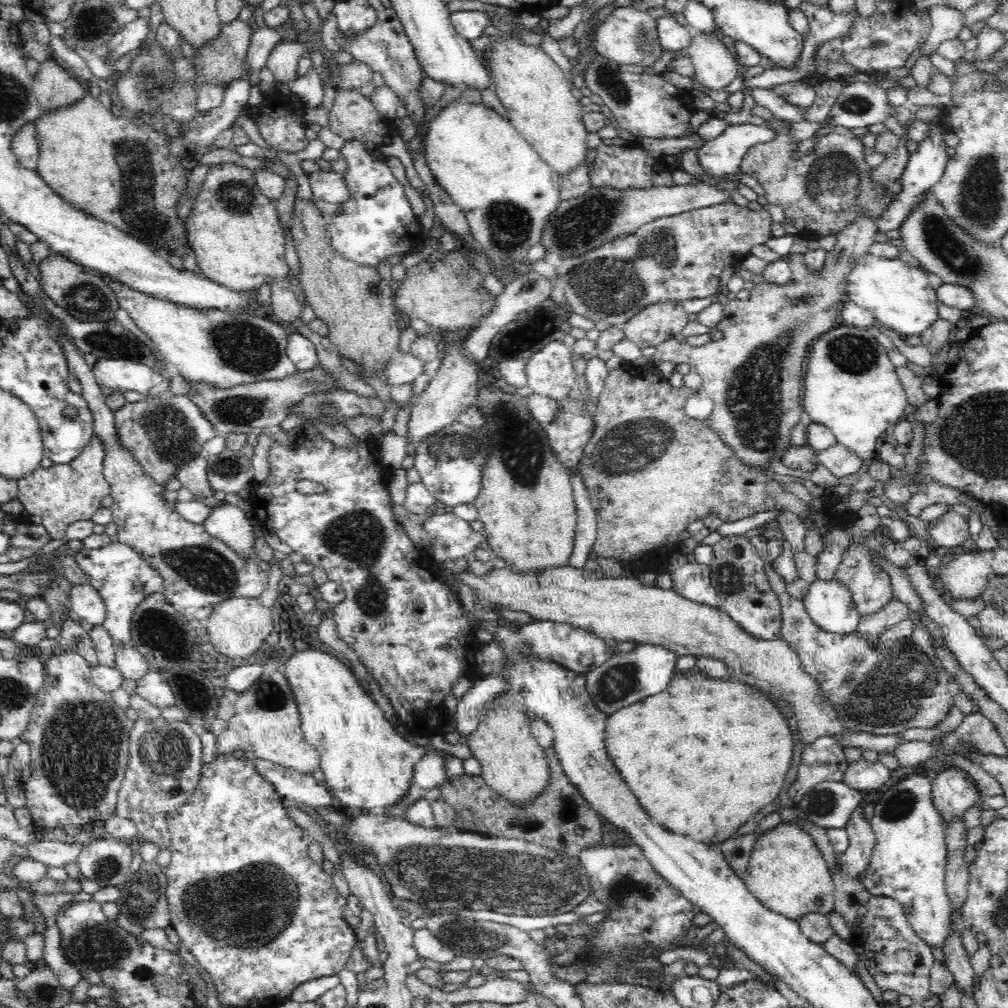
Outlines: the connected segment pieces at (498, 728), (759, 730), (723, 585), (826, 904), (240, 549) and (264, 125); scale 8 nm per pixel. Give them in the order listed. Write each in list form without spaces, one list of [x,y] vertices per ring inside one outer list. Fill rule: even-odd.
[[[502,693],[490,702],[467,745],[481,764],[481,775],[494,794],[515,806],[528,808],[544,793],[550,780],[550,767],[545,749],[532,736],[530,719],[514,706],[514,698]]]
[[[697,667],[682,673],[676,671],[668,690],[664,690],[656,696],[650,696],[638,704],[614,711],[614,714],[608,715],[605,722],[606,752],[609,754],[610,760],[618,766],[622,778],[626,778],[626,784],[630,786],[630,790],[634,790],[634,796],[638,798],[638,802],[642,802],[642,806],[646,806],[646,810],[650,810],[650,816],[654,818],[654,822],[662,822],[662,826],[670,826],[670,830],[678,830],[678,834],[690,834],[690,838],[696,838],[697,842],[708,845],[718,846],[720,842],[735,836],[738,829],[748,822],[762,806],[766,807],[770,802],[776,800],[786,772],[790,768],[792,748],[794,748],[794,740],[790,727],[788,727],[788,719],[782,715],[782,712],[770,699],[746,683],[732,678],[714,679]]]
[[[744,533],[722,537],[720,542],[712,545],[712,554],[710,576],[717,590],[720,610],[729,614],[742,631],[756,639],[781,639],[781,604],[769,583],[765,562],[756,553],[750,538]]]
[[[782,821],[772,831],[764,831],[752,848],[743,882],[748,891],[766,909],[797,921],[806,914],[829,916],[835,906],[835,883],[832,872],[807,830]]]
[[[225,503],[221,507],[212,508],[209,516],[205,518],[203,525],[210,536],[224,541],[246,561],[259,559],[252,556],[254,532],[249,514],[238,506]]]
[[[275,91],[269,95],[264,95],[261,104],[250,109],[249,116],[268,146],[288,154],[300,152],[309,144],[308,138],[304,135],[308,125],[308,122],[304,120],[306,108],[306,103],[296,93],[291,92],[288,95],[282,95]]]

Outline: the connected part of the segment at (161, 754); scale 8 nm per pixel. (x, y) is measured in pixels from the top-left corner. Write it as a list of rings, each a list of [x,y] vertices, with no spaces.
[[[140,716],[134,722],[134,726],[130,730],[128,766],[120,790],[118,790],[115,814],[130,819],[135,824],[138,830],[136,839],[140,843],[152,842],[160,850],[170,849],[171,833],[168,830],[163,814],[168,810],[174,810],[175,807],[186,804],[199,785],[201,768],[203,767],[202,746],[204,746],[199,735],[200,731],[193,725],[182,721],[168,722],[161,716],[150,721]]]

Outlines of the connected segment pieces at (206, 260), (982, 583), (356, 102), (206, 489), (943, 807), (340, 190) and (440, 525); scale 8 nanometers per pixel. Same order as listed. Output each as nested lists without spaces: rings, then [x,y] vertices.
[[[234,163],[209,165],[206,178],[200,184],[200,191],[186,217],[189,245],[201,274],[231,292],[257,292],[262,284],[272,284],[288,276],[288,264],[284,257],[285,235],[276,205],[273,199],[258,190],[253,174],[253,170]]]
[[[980,550],[956,553],[950,562],[940,567],[939,587],[948,599],[979,598],[993,576],[992,567]]]
[[[338,90],[335,94],[331,114],[328,116],[329,130],[338,134],[345,141],[361,139],[362,142],[379,144],[387,136],[387,128],[383,126],[383,117],[376,110],[370,97],[362,95],[360,90]]]
[[[197,456],[189,464],[184,464],[178,474],[176,480],[182,483],[182,487],[186,487],[193,495],[198,498],[214,497],[214,490],[209,484],[208,465],[206,456]]]
[[[956,769],[941,770],[941,772],[938,772],[938,774],[931,779],[931,785],[932,803],[934,803],[934,806],[938,809],[940,815],[942,815],[946,832],[948,823],[953,818],[962,817],[966,810],[974,805],[979,796],[979,789],[972,777],[968,776],[963,770]]]
[[[316,171],[309,175],[309,183],[314,200],[324,200],[324,202],[343,202],[347,199],[349,192],[343,184],[341,174],[336,171]]]
[[[453,512],[432,513],[423,527],[431,540],[425,552],[438,564],[448,558],[456,560],[467,557],[485,539],[483,533],[473,529],[468,521],[458,518]]]

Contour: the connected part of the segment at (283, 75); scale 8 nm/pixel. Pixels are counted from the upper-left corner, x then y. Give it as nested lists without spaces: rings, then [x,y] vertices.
[[[298,40],[280,41],[268,56],[267,67],[278,82],[292,82],[297,78],[296,69],[299,58],[307,50]]]

